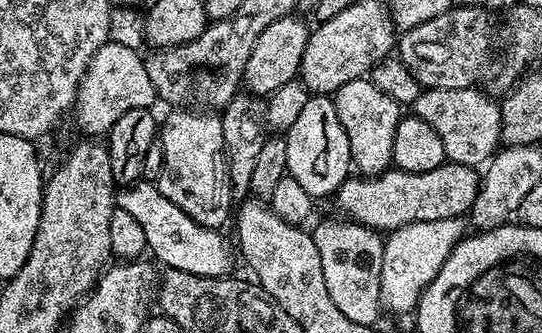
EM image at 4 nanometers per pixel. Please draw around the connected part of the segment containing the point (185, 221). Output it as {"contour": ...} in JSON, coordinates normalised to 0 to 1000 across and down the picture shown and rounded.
{"contour":[[[264,541],[247,547],[242,559],[227,562],[212,586],[212,601],[220,631],[234,637],[262,685],[273,736],[271,760],[282,763],[279,772],[297,802],[328,817],[358,817],[358,829],[387,829],[389,835],[410,835],[430,820],[430,730],[426,724],[421,730],[404,688],[362,670],[321,613],[321,601],[306,601],[306,589],[299,589],[290,550]]]}

